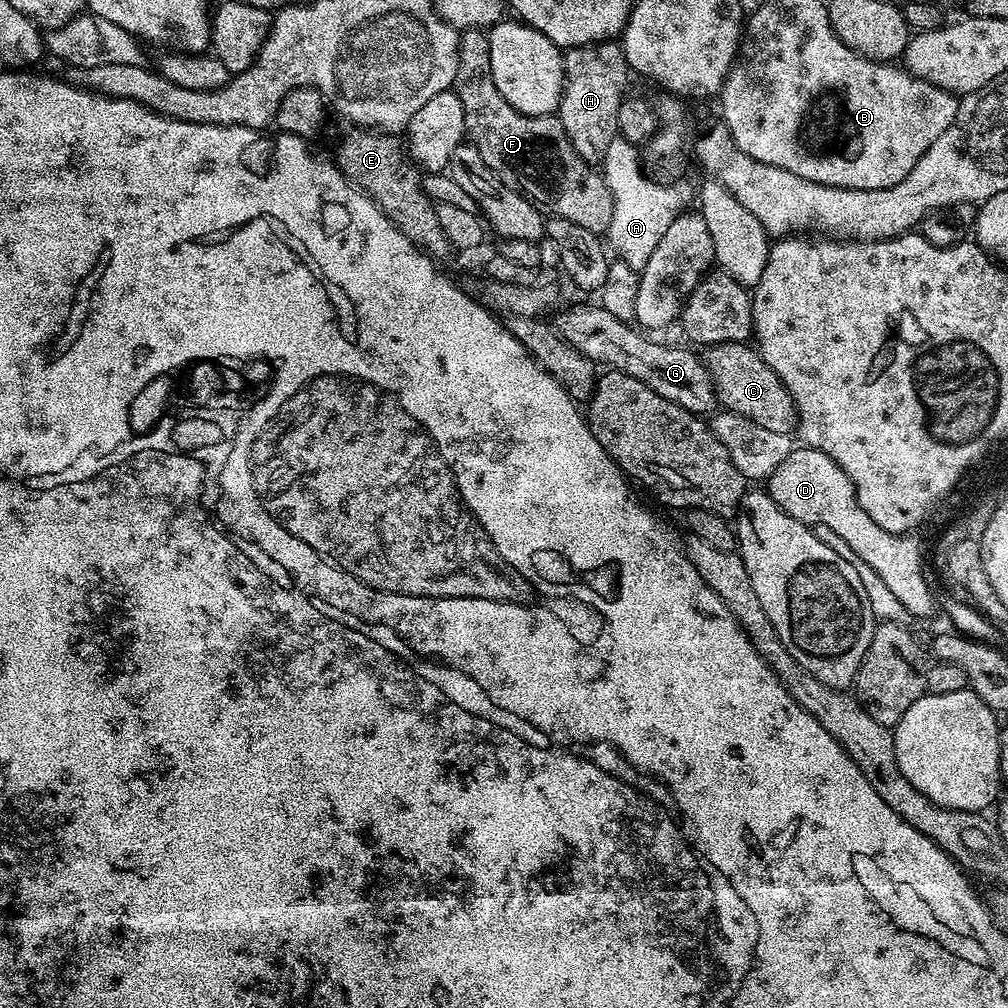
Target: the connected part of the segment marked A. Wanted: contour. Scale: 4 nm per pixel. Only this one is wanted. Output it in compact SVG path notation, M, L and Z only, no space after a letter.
M616 135L606 150L602 171L614 198L614 218L610 218L606 233L607 243L613 253L616 251L615 255L619 259L641 273L646 262L650 262L650 254L654 254L654 246L662 242L662 234L670 230L670 222L684 215L691 200L693 203L694 188L688 184L663 184L660 180L651 180L644 173L640 156L636 152L639 152L637 145Z

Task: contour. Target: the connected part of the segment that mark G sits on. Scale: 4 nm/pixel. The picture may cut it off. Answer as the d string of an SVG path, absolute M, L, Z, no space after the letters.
M576 304L566 309L554 320L554 327L562 339L570 342L574 350L586 354L593 364L605 364L605 369L630 374L630 378L646 382L654 394L682 406L687 412L705 414L708 411L711 413L712 407L717 407L716 387L712 385L708 367L699 355L691 352L691 347L675 348L672 344L659 344L639 327L619 320L601 306L591 308L588 304Z

